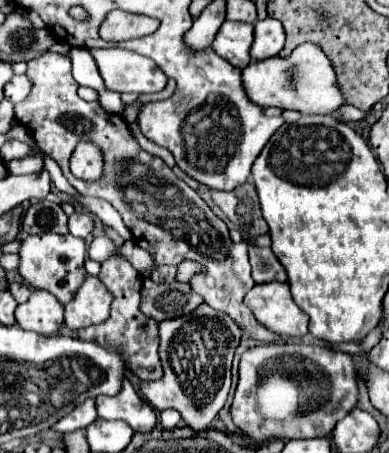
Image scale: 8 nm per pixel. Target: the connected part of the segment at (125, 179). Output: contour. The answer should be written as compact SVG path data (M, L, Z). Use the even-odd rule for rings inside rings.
M46 52L28 62L28 78L34 82L32 92L20 104L16 104L16 120L32 130L32 138L50 154L70 180L70 184L88 196L100 196L108 200L126 222L136 244L150 252L154 266L178 266L186 256L200 256L206 266L204 274L196 274L190 280L194 292L204 296L206 304L216 310L228 312L254 340L274 342L278 336L264 328L250 308L242 302L244 294L254 286L248 262L248 244L236 246L230 240L226 224L208 208L208 204L168 168L158 156L144 152L132 136L128 124L118 114L108 114L100 102L86 102L76 94L76 80L72 78L70 58L64 54ZM90 140L102 148L104 172L102 180L86 182L78 180L70 172L70 156L78 142Z

